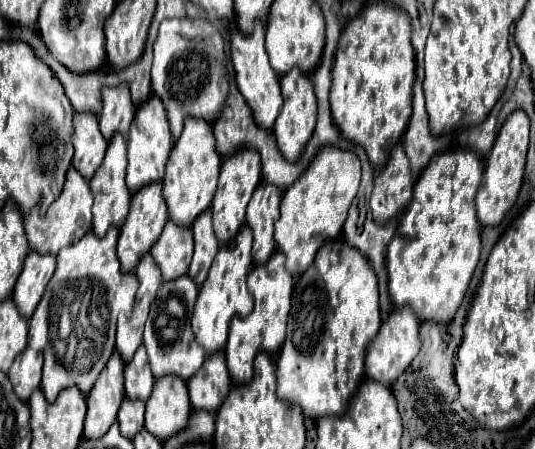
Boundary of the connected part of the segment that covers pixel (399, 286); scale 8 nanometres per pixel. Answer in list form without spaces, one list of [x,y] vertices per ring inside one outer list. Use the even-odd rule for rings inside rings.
[[[454,148],[446,150],[446,154],[438,154],[438,158],[430,160],[430,166],[426,166],[418,182],[414,184],[414,198],[410,200],[410,206],[406,206],[406,210],[402,210],[402,214],[398,216],[398,226],[386,254],[388,290],[394,306],[410,306],[420,320],[452,320],[478,266],[480,224],[476,220],[474,196],[482,182],[482,170],[484,164],[480,156],[470,148]]]

